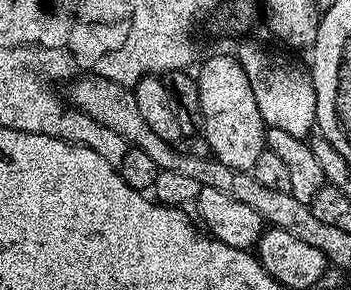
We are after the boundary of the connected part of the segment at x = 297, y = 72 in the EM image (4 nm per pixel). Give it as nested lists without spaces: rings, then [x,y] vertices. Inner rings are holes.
[[[241,42],[235,49],[235,57],[240,62],[247,80],[251,80],[251,92],[255,92],[255,104],[263,116],[266,127],[283,128],[283,132],[296,138],[308,139],[317,124],[315,108],[315,84],[312,73],[293,62],[288,62],[281,54],[260,46],[257,42]]]

